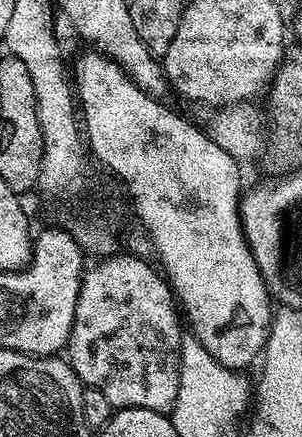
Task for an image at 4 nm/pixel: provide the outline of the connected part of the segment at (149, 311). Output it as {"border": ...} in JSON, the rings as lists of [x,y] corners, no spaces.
{"border":[[[114,254],[96,263],[91,270],[89,267],[82,276],[70,341],[64,350],[70,353],[70,367],[83,387],[104,392],[111,407],[148,408],[157,414],[169,415],[176,404],[176,392],[180,384],[178,369],[184,331],[173,291],[167,279],[155,270],[134,254]]]}

